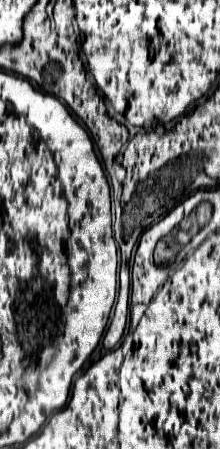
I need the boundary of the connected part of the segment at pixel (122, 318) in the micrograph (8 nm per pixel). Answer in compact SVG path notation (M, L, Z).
M118 301L116 315L114 315L112 323L106 329L104 339L102 339L102 343L104 343L106 349L112 349L122 339L126 328L126 319L128 319L126 317L126 311L128 311L128 301Z

